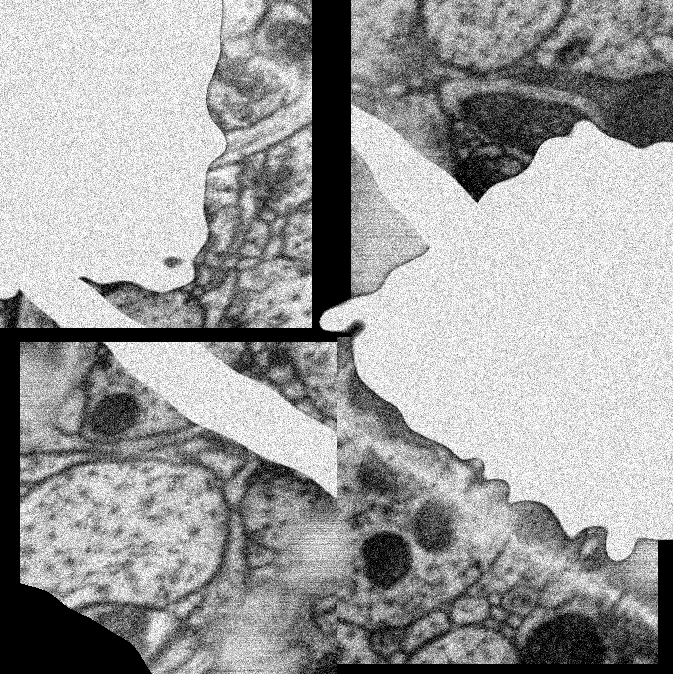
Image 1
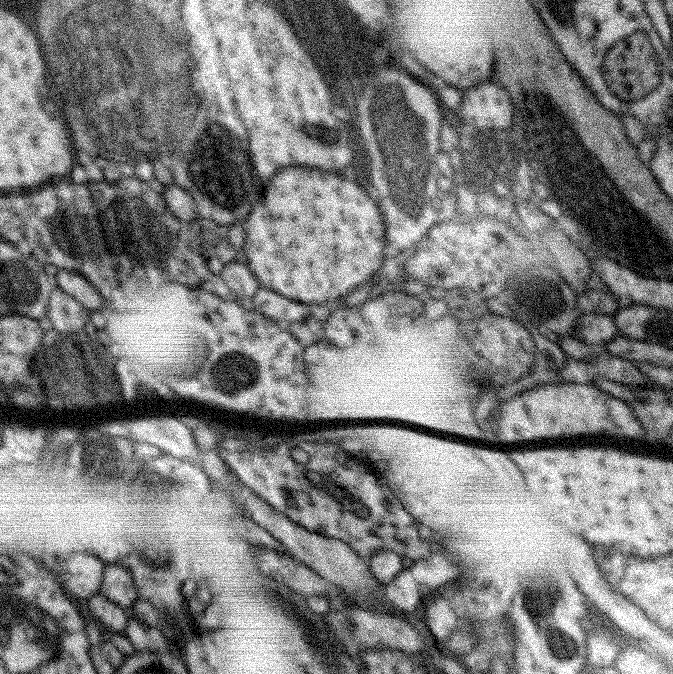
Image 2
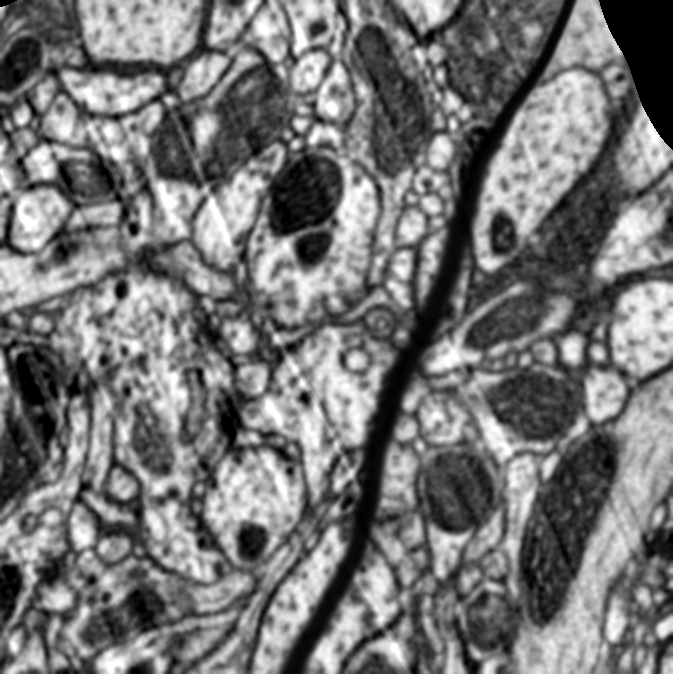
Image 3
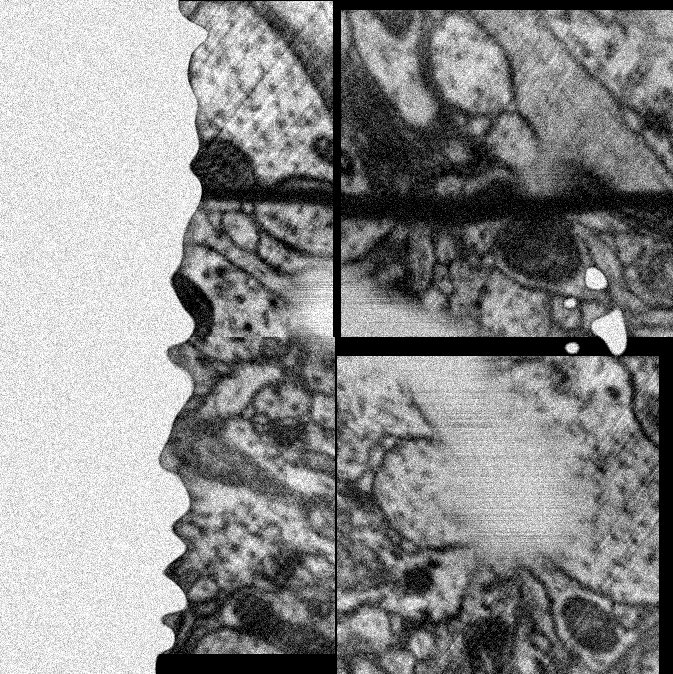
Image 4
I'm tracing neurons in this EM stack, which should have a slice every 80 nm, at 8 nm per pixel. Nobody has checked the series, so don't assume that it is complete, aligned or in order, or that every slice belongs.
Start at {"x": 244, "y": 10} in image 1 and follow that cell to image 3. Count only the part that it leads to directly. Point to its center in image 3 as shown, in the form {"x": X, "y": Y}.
{"x": 41, "y": 212}

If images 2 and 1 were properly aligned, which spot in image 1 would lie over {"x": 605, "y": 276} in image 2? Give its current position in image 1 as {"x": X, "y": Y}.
{"x": 303, "y": 645}

